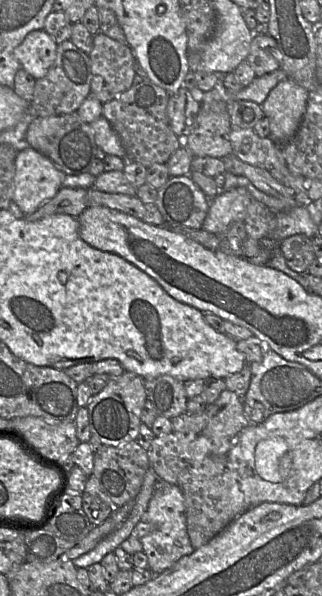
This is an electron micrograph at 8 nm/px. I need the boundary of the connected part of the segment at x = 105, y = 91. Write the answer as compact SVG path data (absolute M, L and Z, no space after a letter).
M99 32L93 36L91 92L104 104L134 85L136 58L128 44Z

